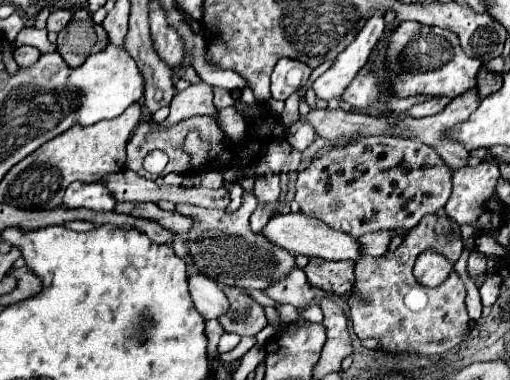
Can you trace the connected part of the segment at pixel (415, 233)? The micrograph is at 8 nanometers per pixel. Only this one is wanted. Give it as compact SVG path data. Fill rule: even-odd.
M424 215L422 221L404 235L396 251L382 257L366 257L354 265L354 287L348 295L348 305L354 333L360 339L378 339L386 351L420 351L434 355L460 345L468 337L470 317L466 313L466 289L460 277L452 275L444 285L430 289L412 275L414 261L424 249L440 249L450 261L456 261L462 253L462 235L452 227L448 217Z

